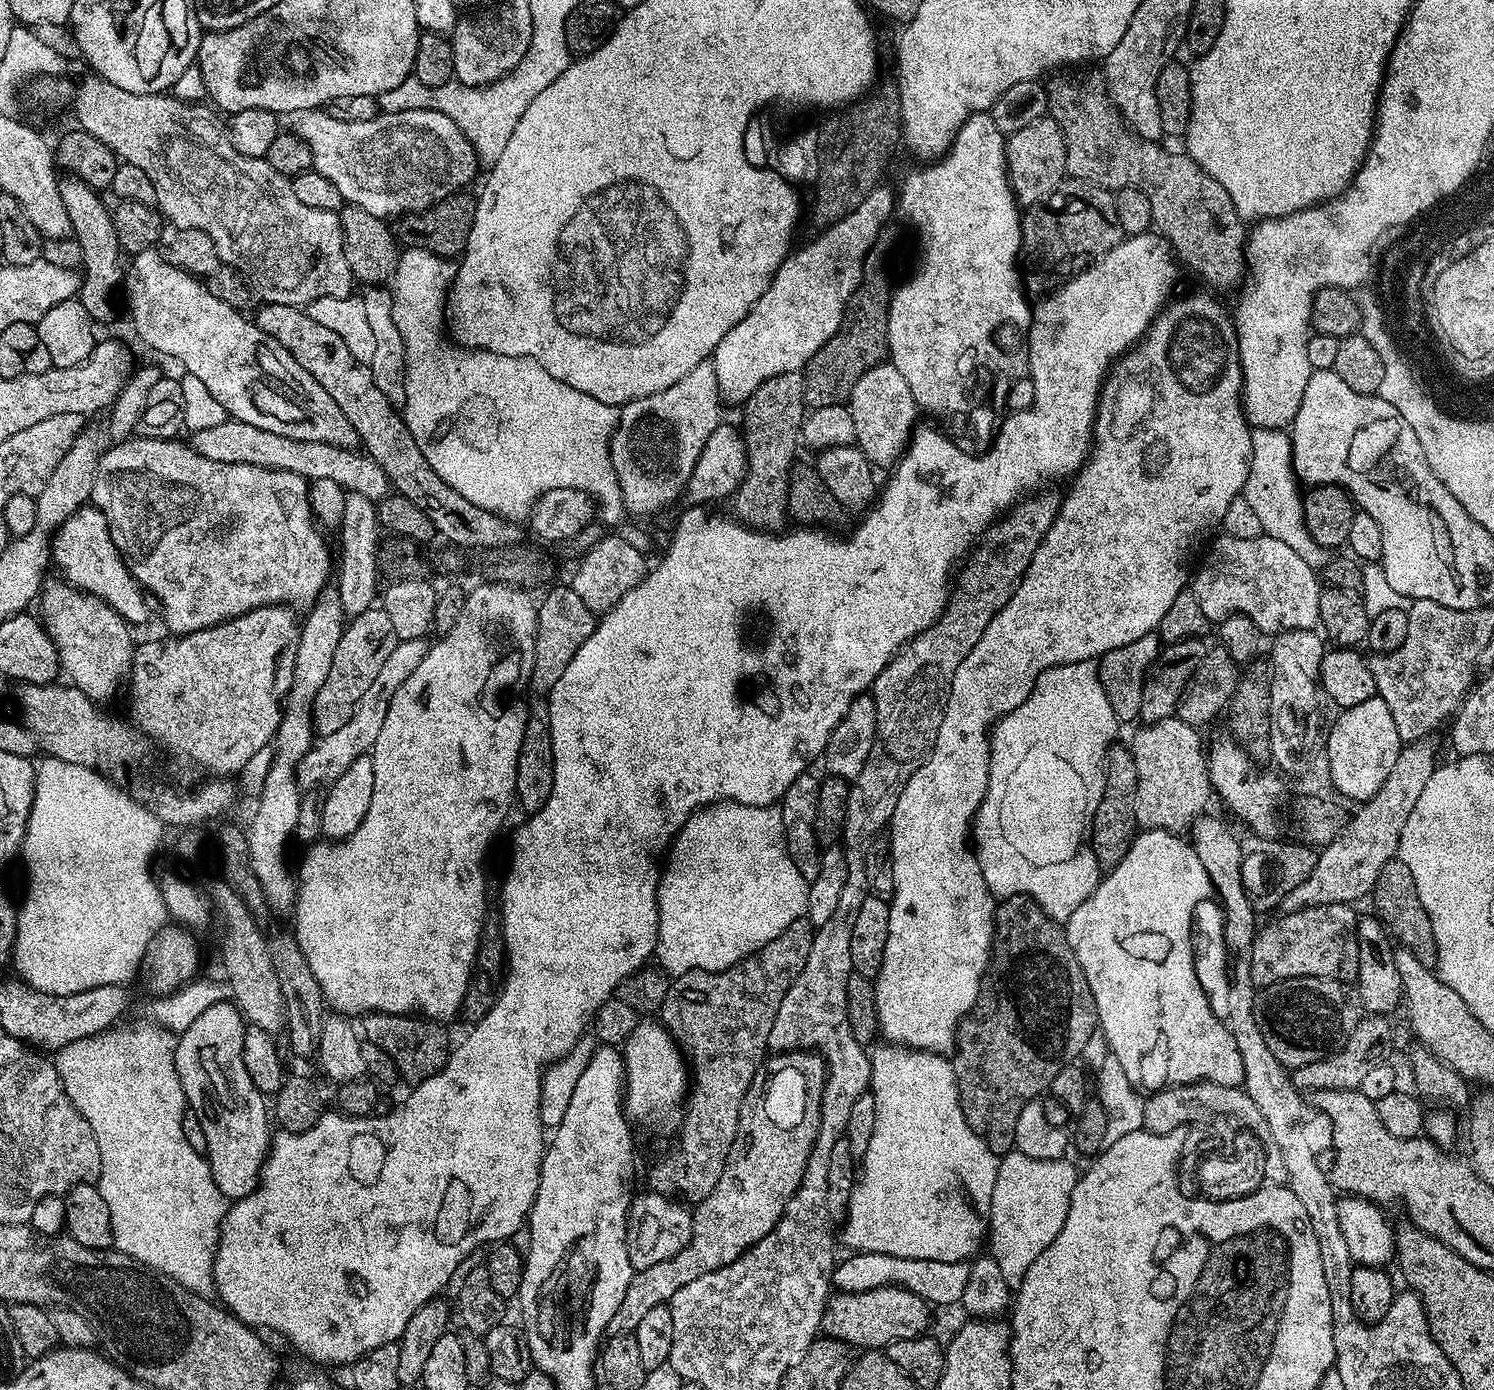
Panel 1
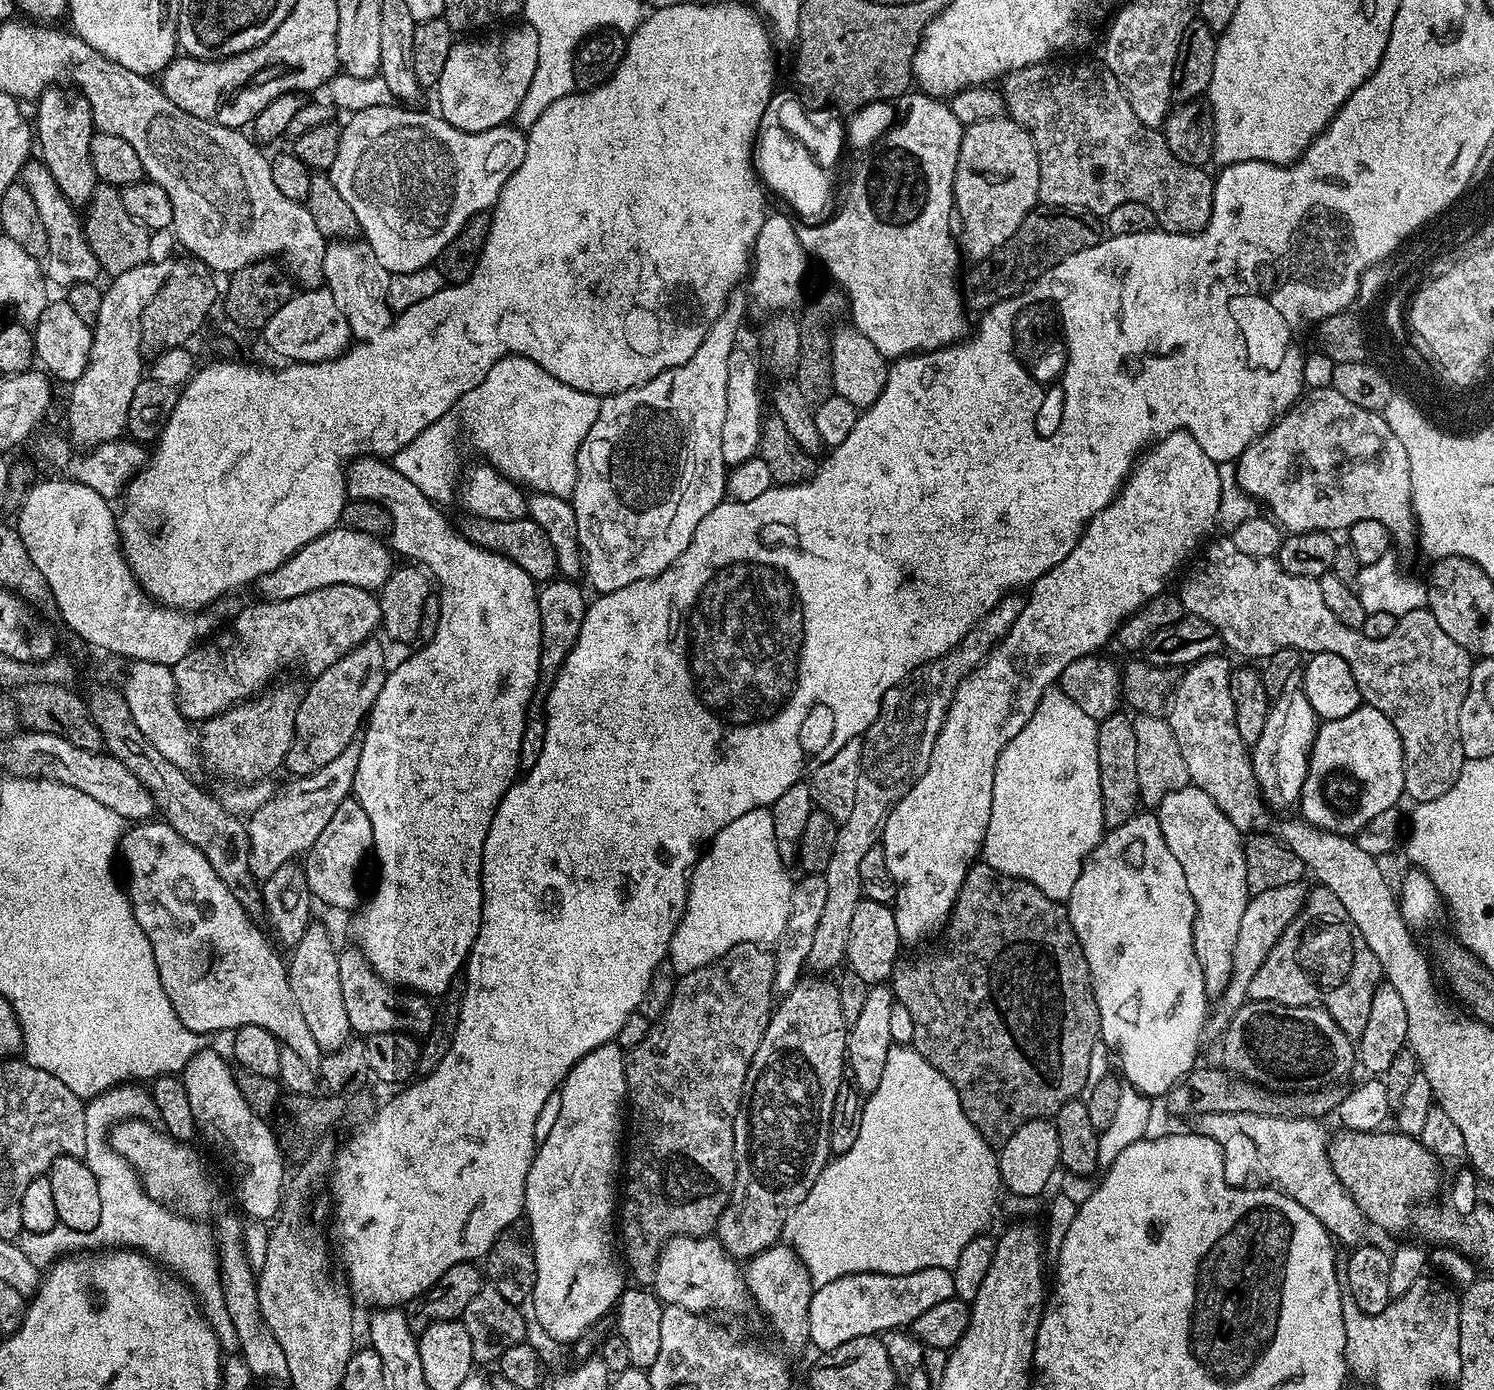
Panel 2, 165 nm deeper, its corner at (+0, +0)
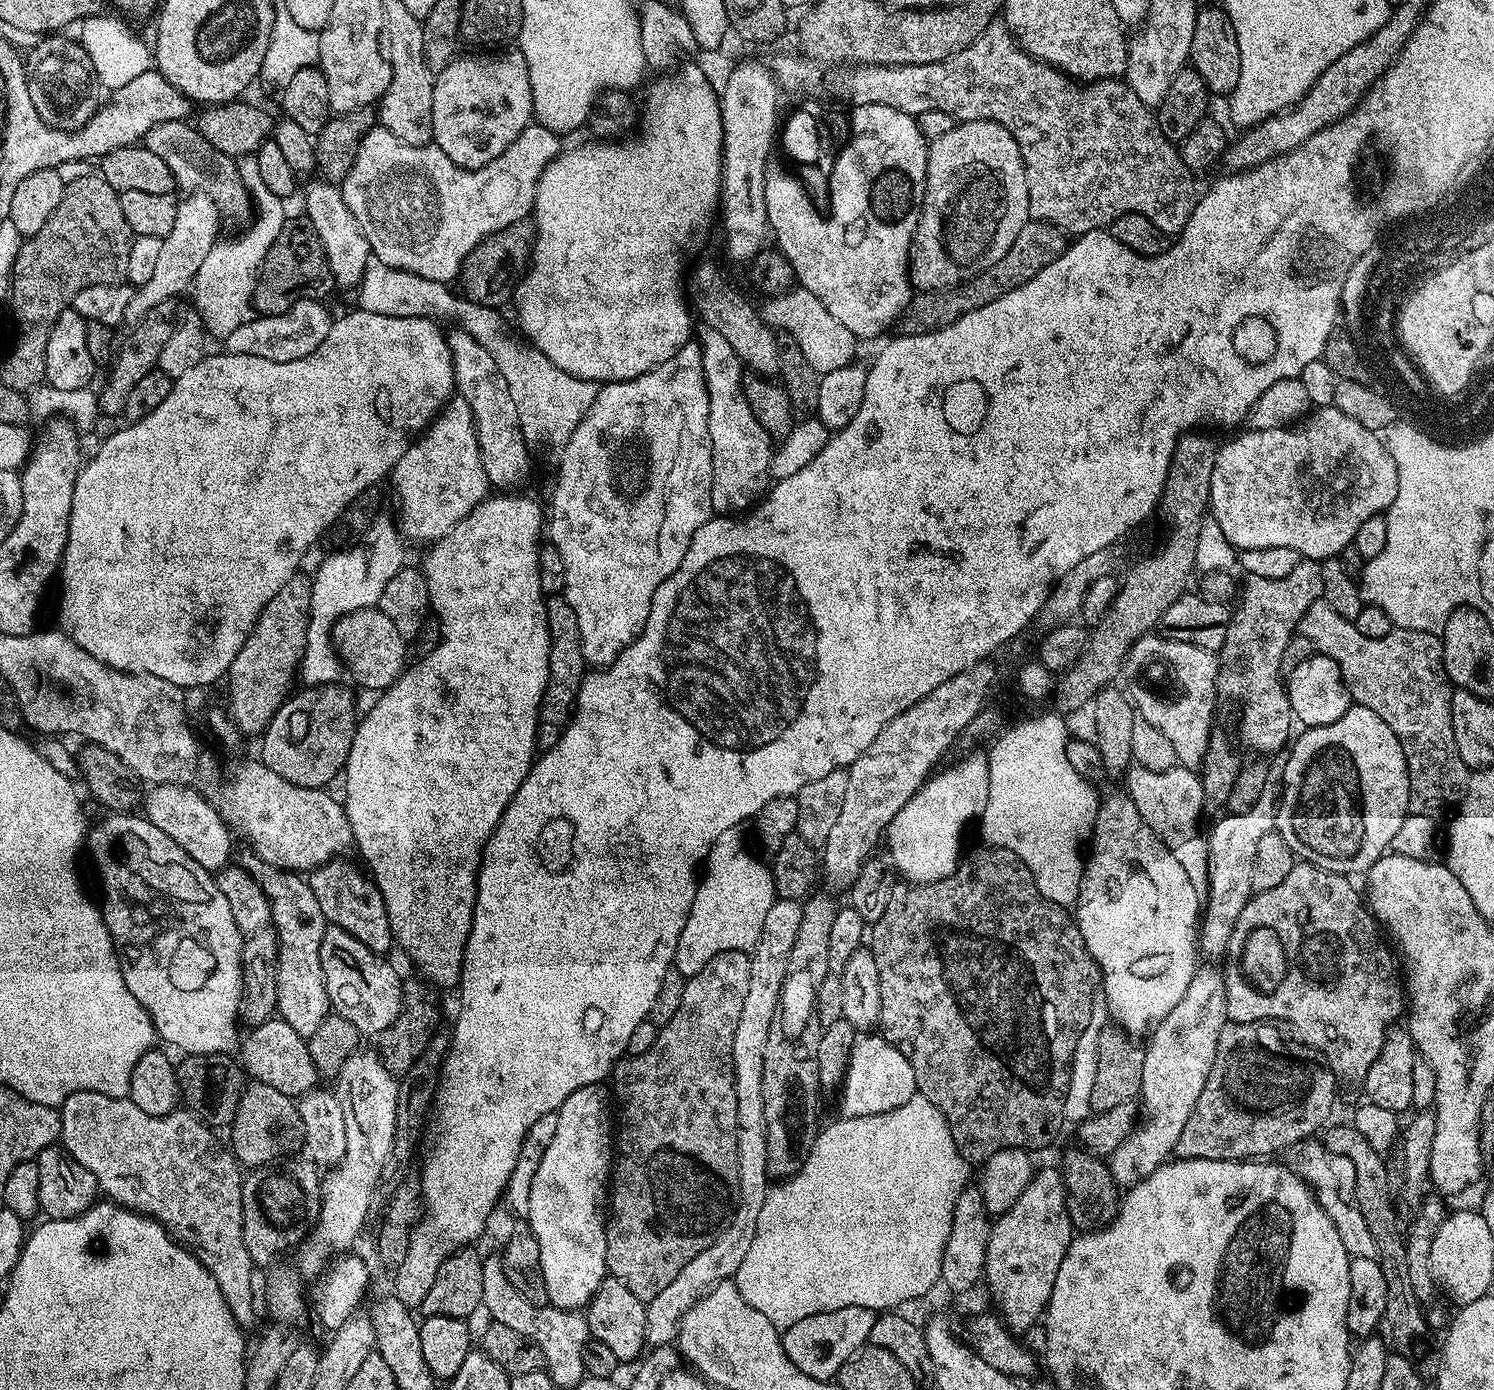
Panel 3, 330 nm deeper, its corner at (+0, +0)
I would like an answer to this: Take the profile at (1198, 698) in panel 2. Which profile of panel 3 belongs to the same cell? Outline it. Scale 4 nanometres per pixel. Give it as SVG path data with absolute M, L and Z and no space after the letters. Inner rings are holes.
M1159 634L1138 638L1126 654L1122 669L1123 687L1139 719L1162 730L1174 746L1177 765L1199 769L1204 763L1216 710L1216 679L1220 665L1217 653L1190 642L1166 640Z

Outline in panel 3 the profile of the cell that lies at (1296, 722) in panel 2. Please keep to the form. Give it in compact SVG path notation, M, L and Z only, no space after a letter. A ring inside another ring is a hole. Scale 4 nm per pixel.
M1272 790L1258 798L1252 809L1244 813L1224 814L1224 817L1213 826L1208 838L1208 894L1202 908L1202 919L1198 925L1198 948L1208 956L1220 957L1227 951L1234 922L1238 914L1246 910L1246 902L1254 893L1254 858L1258 854L1258 842L1262 834L1273 831L1276 827L1277 793Z

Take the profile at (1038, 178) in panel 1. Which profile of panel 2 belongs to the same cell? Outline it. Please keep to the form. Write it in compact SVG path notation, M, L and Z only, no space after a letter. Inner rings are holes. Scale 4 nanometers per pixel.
M1001 118L999 120L991 120L990 122L974 122L967 125L964 129L964 137L960 143L958 150L958 162L956 163L956 172L952 175L952 199L954 201L954 212L958 217L958 228L964 233L959 233L958 240L962 245L963 251L973 256L973 261L979 262L992 255L995 248L1000 248L1008 241L1009 238L1018 230L1018 226L1022 226L1022 222L1028 217L1029 212L1037 207L1040 195L1038 194L1038 150L1034 150L1034 138L1030 138L1030 134L1022 126L1018 126L1011 118Z

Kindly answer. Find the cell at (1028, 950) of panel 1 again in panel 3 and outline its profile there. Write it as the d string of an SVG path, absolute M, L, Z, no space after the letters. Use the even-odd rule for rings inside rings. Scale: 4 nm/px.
M995 846L983 847L974 849L969 856L967 853L957 863L956 870L938 882L930 882L929 884L914 884L911 882L893 883L890 902L886 902L886 910L882 914L882 918L874 921L870 928L870 947L874 954L874 962L878 962L878 990L882 997L882 1010L880 1011L880 1022L878 1025L879 1035L883 1036L885 1040L890 1041L891 1044L895 1044L898 1050L902 1050L902 1054L906 1054L906 1062L910 1062L910 1066L914 1070L917 1093L925 1096L930 1102L934 1102L934 1106L938 1106L938 1110L942 1110L942 1114L950 1126L950 1134L954 1138L954 1146L958 1146L958 1154L962 1154L962 1158L972 1166L984 1165L987 1160L994 1158L994 1154L998 1154L998 1150L1006 1150L1007 1148L1022 1148L1025 1150L1044 1148L1059 1134L1060 1124L1063 1125L1065 1123L1064 1107L1066 1106L1068 1087L1070 1086L1070 1078L1072 1077L1072 1066L1077 1059L1076 1047L1079 1046L1080 1039L1084 1036L1084 1031L1092 1024L1092 999L1095 996L1097 999L1098 989L1102 984L1100 967L1094 962L1090 950L1086 950L1086 938L1082 938L1082 930L1078 930L1073 913L1065 905L1050 902L1040 893L1038 886L1034 882L1034 878L1030 874L1030 870L1018 858L1018 854L1014 854L1005 848Z

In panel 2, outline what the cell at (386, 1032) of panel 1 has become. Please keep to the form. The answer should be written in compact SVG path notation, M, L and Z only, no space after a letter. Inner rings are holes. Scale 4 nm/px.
M352 946L339 953L338 982L342 982L342 1003L346 1005L346 1018L350 1018L353 1033L407 1032L423 1038L434 1026L433 1001L423 994L398 990L397 985L388 984L373 970L359 947Z

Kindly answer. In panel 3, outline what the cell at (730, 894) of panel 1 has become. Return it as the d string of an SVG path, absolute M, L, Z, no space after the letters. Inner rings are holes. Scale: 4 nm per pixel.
M743 827L722 830L722 834L718 834L718 842L714 842L714 846L708 851L702 875L696 885L694 902L690 906L686 926L682 926L682 934L678 938L678 946L672 959L675 971L681 972L685 978L698 974L698 970L702 970L702 966L706 966L706 962L710 962L710 958L718 954L730 950L748 952L755 948L762 934L762 922L766 922L766 913L778 898L774 890L771 867L765 861L763 864L748 849L748 844L744 841L744 831Z

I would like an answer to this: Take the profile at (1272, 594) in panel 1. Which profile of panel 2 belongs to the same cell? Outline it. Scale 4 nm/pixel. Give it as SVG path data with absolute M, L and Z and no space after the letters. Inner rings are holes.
M1230 538L1215 540L1191 561L1192 569L1183 573L1184 581L1180 584L1178 595L1184 603L1185 613L1210 622L1210 626L1218 630L1223 647L1233 648L1240 656L1267 658L1283 648L1297 648L1301 654L1338 654L1338 658L1343 658L1346 666L1350 666L1354 682L1358 682L1361 701L1367 707L1382 710L1382 714L1394 722L1394 730L1398 730L1404 755L1404 796L1416 804L1442 798L1442 794L1446 794L1446 790L1458 782L1458 774L1465 761L1458 714L1462 714L1462 702L1466 702L1466 694L1470 690L1474 663L1472 653L1458 646L1458 642L1454 642L1454 638L1450 638L1450 634L1438 626L1438 618L1434 618L1427 607L1410 610L1410 614L1399 617L1394 634L1377 640L1366 638L1359 628L1342 626L1342 622L1334 618L1334 613L1322 598L1319 579L1290 574L1282 570L1276 558L1250 558L1250 554L1239 552Z

